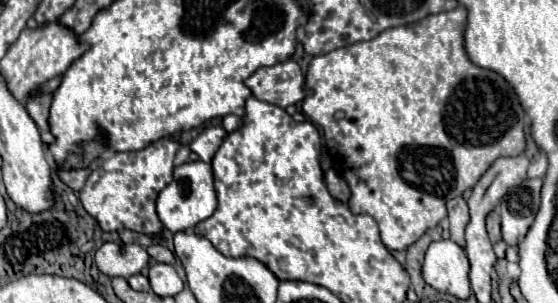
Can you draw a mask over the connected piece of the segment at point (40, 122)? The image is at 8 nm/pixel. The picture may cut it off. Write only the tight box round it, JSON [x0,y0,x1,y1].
[26,95,52,145]

